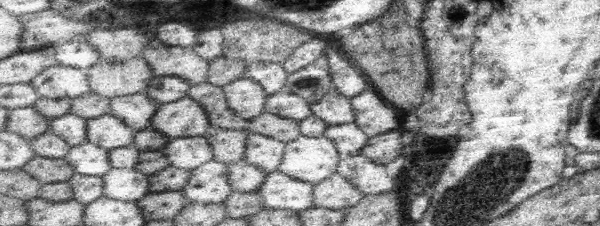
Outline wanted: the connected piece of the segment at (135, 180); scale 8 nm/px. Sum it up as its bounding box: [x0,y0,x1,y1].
[103,168,150,202]

